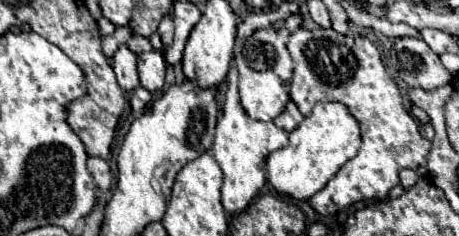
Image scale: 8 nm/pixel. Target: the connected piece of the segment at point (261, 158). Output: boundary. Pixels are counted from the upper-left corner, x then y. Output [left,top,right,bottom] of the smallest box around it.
[209,67,289,213]

